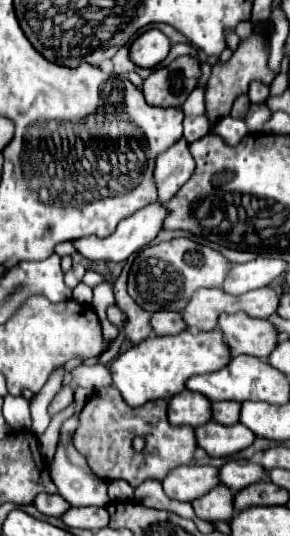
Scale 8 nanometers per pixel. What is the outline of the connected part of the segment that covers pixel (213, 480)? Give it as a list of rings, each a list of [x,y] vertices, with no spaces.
[[[180,465],[164,477],[162,485],[164,493],[170,499],[194,501],[196,497],[218,485],[218,469],[200,465]]]

